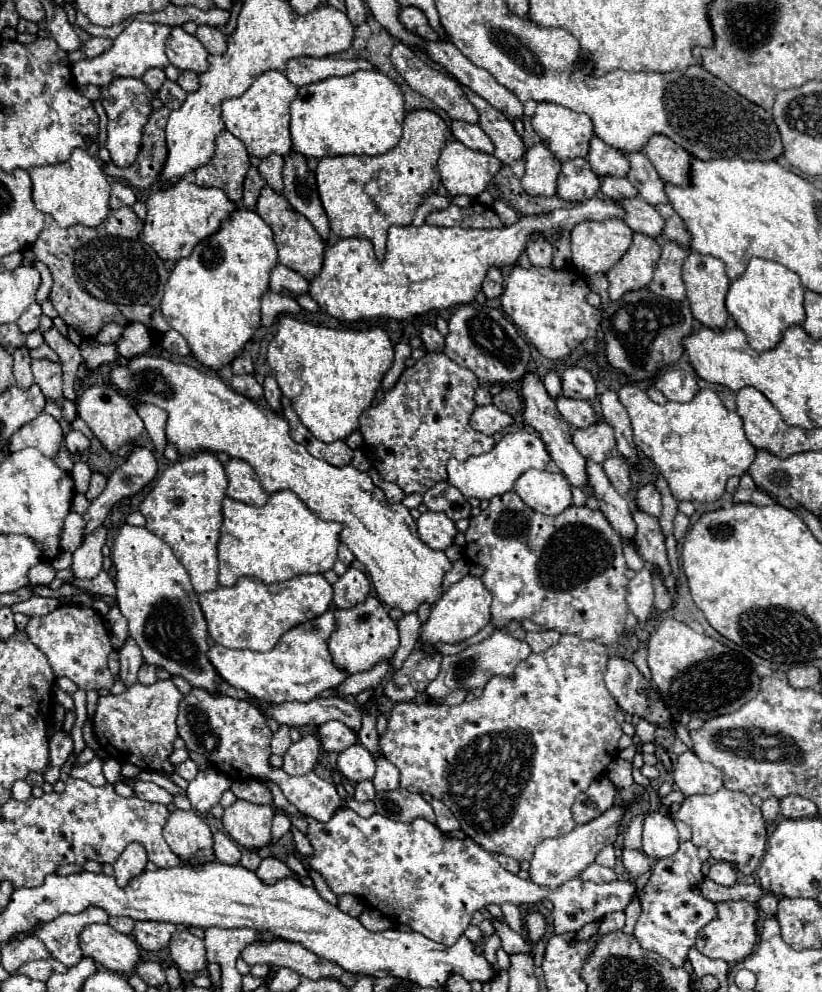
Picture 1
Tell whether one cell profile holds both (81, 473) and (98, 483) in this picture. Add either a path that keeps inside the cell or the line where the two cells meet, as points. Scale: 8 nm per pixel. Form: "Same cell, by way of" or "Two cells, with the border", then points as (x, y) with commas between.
Two cells, with the border (85, 494), (85, 492), (88, 490), (93, 472)

